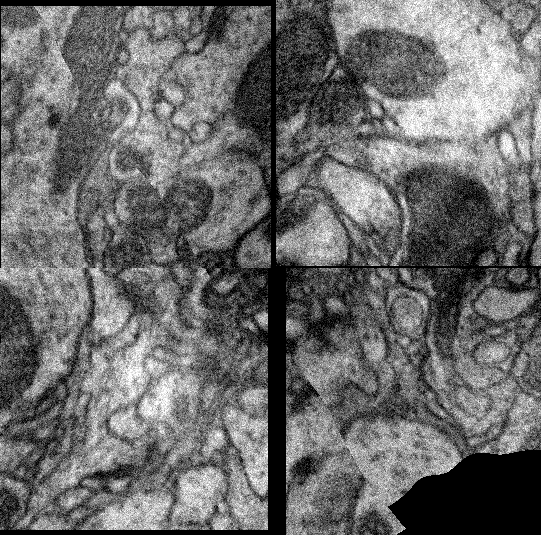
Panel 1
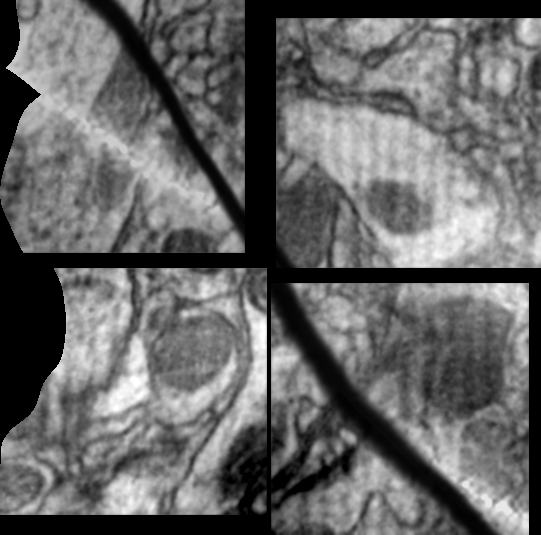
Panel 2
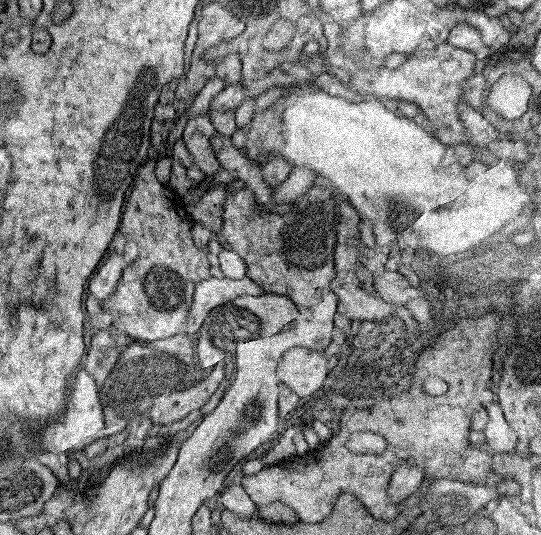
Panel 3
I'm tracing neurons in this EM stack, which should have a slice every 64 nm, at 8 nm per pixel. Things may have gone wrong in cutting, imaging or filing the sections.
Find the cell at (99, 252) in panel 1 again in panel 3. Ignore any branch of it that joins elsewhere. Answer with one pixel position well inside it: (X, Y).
(102, 284)

